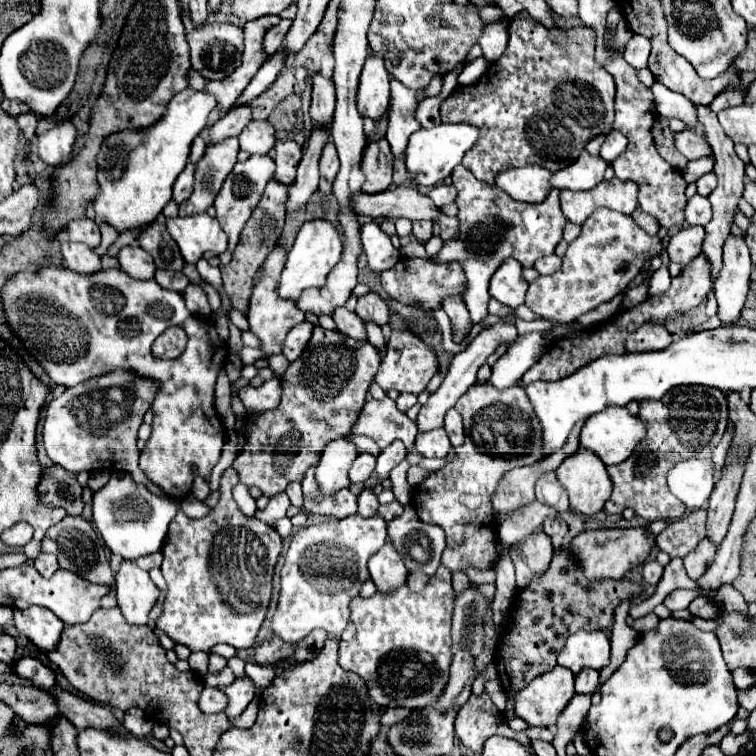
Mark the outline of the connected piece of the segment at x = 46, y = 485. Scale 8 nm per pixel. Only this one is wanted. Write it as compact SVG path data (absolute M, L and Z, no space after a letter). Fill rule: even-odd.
M46 468L44 478L38 486L38 494L48 506L66 508L70 516L80 516L84 510L82 486L78 484L76 476L64 472L64 468Z

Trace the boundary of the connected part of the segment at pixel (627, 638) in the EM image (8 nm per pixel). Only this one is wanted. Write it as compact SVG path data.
M622 604L620 608L616 608L616 616L614 616L614 626L612 626L612 660L606 668L600 670L600 682L604 682L606 676L610 676L622 662L624 662L624 654L636 644L638 640L638 632L634 628L630 628L626 624L626 616L628 616L628 608L630 604Z

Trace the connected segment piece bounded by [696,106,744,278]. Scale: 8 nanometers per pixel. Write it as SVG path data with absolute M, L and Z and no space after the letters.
M696 106L696 116L698 120L704 124L704 134L706 134L706 140L708 144L712 146L714 150L714 158L716 158L716 164L712 168L712 172L718 176L718 186L716 190L708 196L712 208L714 208L714 218L712 222L706 226L706 240L704 240L704 246L702 246L702 252L708 256L708 262L712 264L712 272L714 272L714 278L718 276L720 272L720 260L722 260L722 246L730 234L730 226L732 226L732 218L734 218L734 212L738 210L738 200L742 196L742 190L744 190L744 162L736 156L734 152L734 142L728 140L728 136L724 136L724 130L720 128L720 122L716 118L716 114L708 108L708 106Z

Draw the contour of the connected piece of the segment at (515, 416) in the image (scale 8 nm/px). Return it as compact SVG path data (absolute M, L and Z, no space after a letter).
M490 382L486 384L474 384L454 406L462 418L464 418L464 430L466 430L466 442L456 448L456 458L448 462L444 468L432 472L426 480L426 490L430 494L428 502L418 506L418 516L426 524L436 524L446 532L446 550L441 557L441 565L450 570L466 570L468 566L474 566L478 570L494 568L496 562L496 524L494 512L492 512L492 494L500 482L500 478L518 466L534 464L542 458L542 428L534 414L534 408L526 396L526 392L520 386L498 390Z

